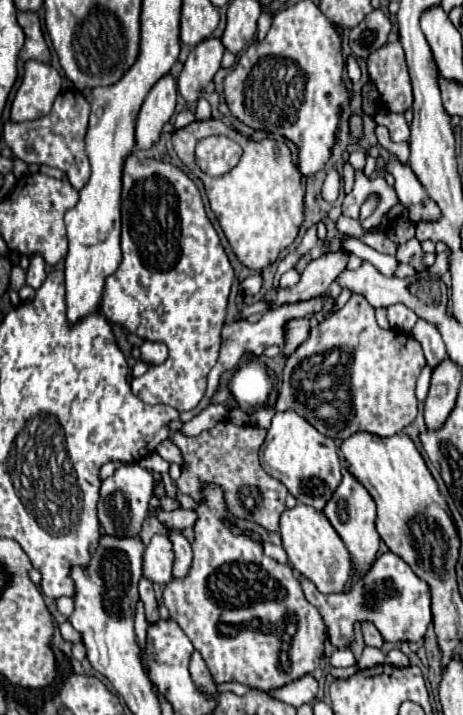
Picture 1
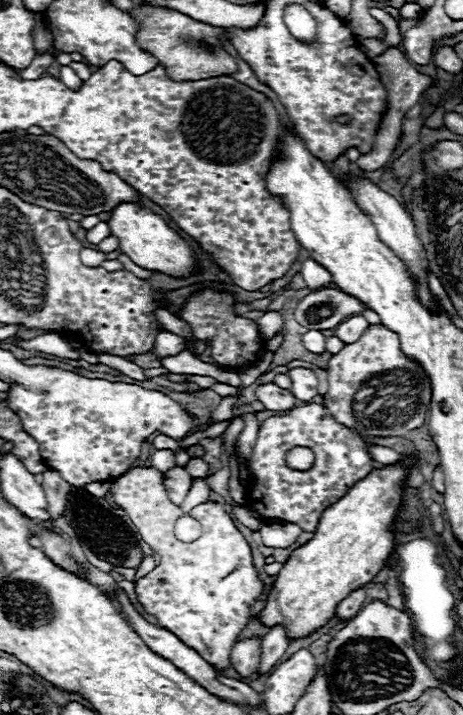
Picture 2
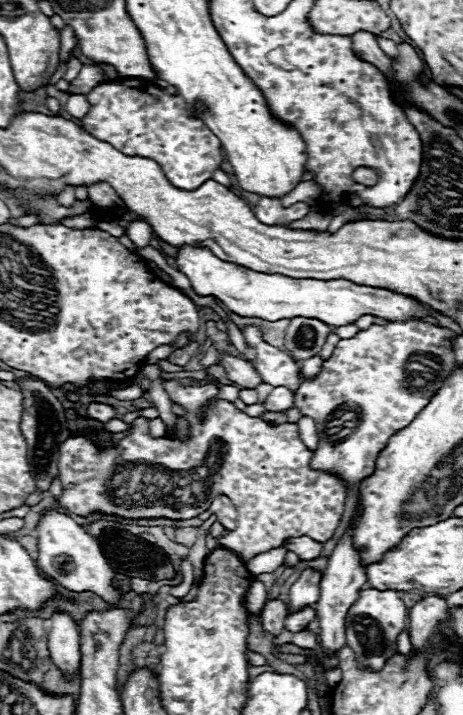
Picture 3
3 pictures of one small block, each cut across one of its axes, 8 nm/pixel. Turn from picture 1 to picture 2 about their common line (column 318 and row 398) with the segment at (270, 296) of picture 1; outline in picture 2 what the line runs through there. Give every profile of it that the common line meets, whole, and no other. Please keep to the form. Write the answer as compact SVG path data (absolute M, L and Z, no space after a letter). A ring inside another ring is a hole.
M274 382L258 386L256 398L264 404L266 410L290 410L296 404L296 398L292 396L292 392L276 386Z

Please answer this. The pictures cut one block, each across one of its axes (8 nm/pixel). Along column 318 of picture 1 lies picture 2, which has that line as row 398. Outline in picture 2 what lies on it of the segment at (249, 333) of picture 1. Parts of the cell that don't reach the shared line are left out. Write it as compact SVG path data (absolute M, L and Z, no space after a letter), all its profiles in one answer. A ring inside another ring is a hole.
M292 368L288 372L290 380L292 380L292 388L290 392L298 398L298 400L310 400L316 396L316 386L318 386L318 380L314 376L312 370L308 368Z

